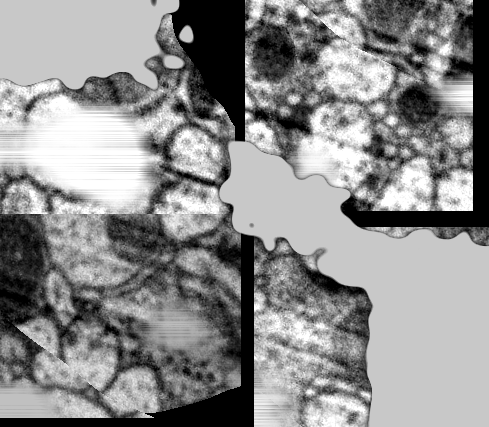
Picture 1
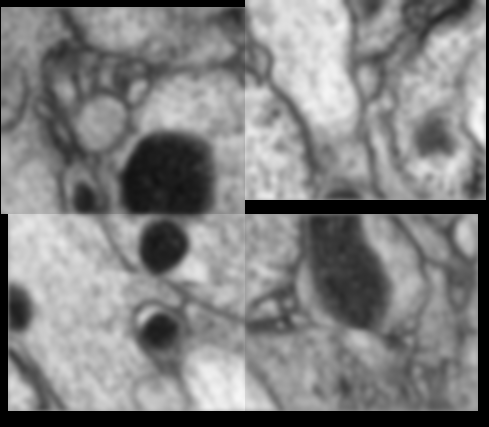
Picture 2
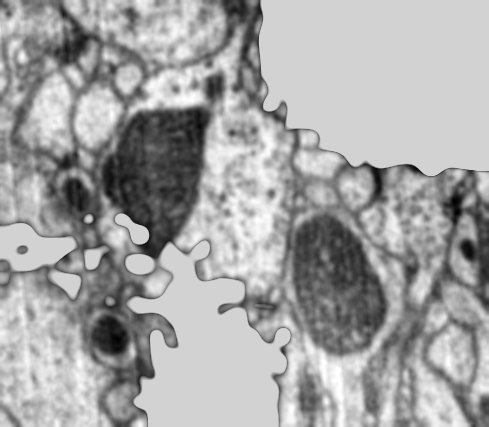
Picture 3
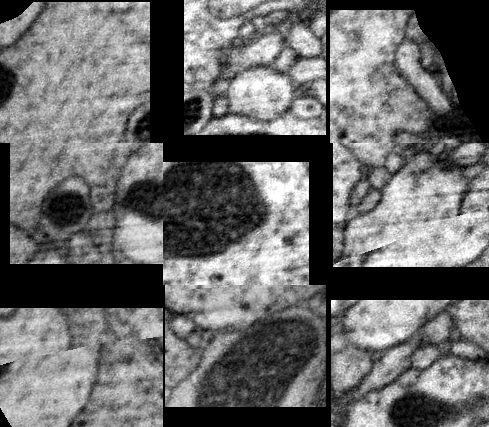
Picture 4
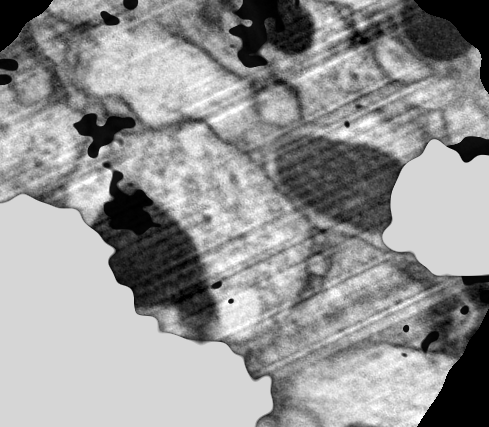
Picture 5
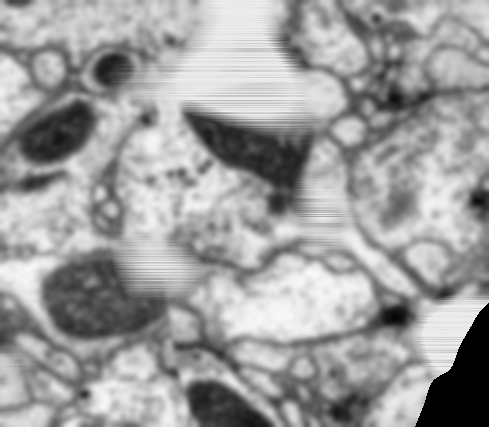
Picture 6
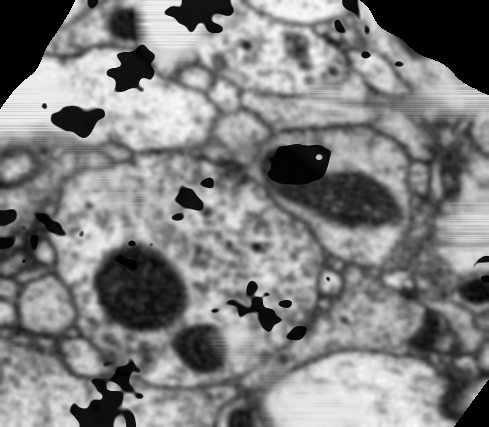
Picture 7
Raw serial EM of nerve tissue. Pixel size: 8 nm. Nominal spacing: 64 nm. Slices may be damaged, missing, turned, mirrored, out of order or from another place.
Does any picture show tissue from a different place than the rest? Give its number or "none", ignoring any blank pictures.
1

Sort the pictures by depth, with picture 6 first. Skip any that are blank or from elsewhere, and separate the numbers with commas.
6, 3, 5, 4, 2, 7

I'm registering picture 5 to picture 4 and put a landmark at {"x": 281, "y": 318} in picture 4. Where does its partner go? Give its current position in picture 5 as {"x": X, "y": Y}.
{"x": 279, "y": 174}

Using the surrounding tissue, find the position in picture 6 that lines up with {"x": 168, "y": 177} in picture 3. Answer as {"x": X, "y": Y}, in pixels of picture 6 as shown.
{"x": 249, "y": 141}

